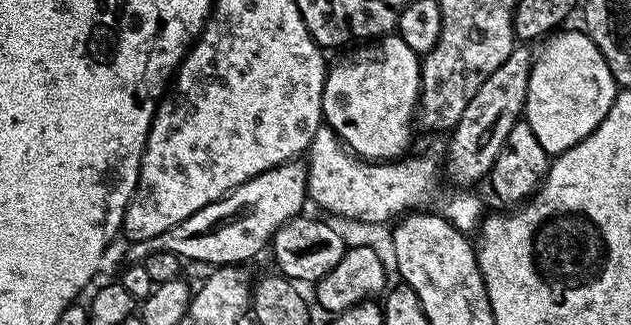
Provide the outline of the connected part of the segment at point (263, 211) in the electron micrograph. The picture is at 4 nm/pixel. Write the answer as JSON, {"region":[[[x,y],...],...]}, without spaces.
{"region":[[[302,159],[285,161],[275,169],[264,171],[255,177],[249,177],[237,185],[231,193],[200,207],[196,215],[188,215],[176,227],[160,231],[152,239],[131,241],[125,247],[126,261],[144,263],[156,253],[171,253],[182,258],[183,262],[199,261],[207,267],[221,265],[241,266],[269,246],[274,239],[274,232],[281,225],[288,223],[303,212],[302,204],[307,204],[306,162]]]}

